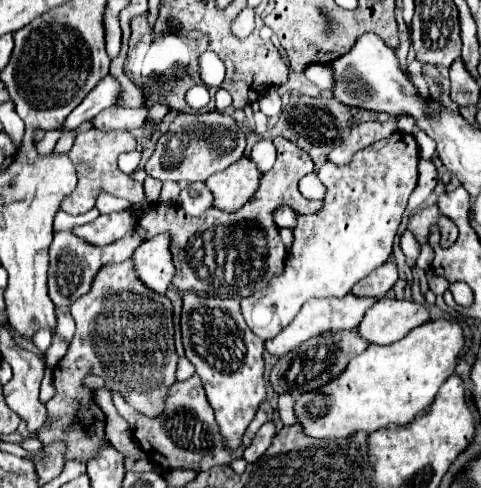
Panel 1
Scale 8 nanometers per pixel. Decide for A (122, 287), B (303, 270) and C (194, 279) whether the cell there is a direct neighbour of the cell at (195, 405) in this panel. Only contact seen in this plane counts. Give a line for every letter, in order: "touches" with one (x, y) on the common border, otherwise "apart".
A: touches (136, 409)
B: apart
C: apart

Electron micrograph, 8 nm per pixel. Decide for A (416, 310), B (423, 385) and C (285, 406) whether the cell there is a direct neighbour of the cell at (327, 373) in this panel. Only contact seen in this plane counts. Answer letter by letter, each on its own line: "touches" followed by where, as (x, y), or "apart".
A: touches (362, 336)
B: touches (337, 376)
C: touches (287, 393)

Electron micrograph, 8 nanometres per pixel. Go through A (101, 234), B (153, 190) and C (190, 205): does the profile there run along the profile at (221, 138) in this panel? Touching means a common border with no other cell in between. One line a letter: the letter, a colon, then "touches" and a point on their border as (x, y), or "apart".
A: apart
B: touches (155, 177)
C: touches (194, 181)

